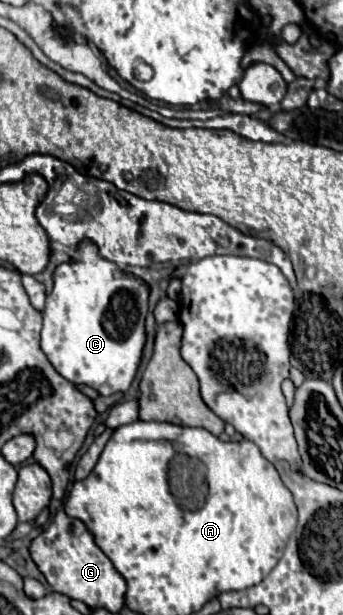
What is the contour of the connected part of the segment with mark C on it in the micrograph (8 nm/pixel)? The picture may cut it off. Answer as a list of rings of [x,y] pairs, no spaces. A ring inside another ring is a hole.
[[[83,239],[77,249],[75,249],[75,255],[71,257],[71,261],[67,263],[61,263],[55,267],[53,271],[53,291],[47,295],[47,305],[45,305],[45,313],[43,313],[43,331],[41,331],[41,349],[43,353],[47,355],[47,359],[51,361],[51,365],[55,367],[57,373],[61,373],[67,381],[71,383],[83,383],[83,385],[89,385],[93,387],[95,391],[99,391],[101,395],[111,395],[111,393],[125,393],[137,373],[137,367],[141,363],[141,353],[143,353],[143,347],[145,347],[145,339],[147,339],[147,333],[145,333],[145,317],[147,317],[147,311],[149,311],[149,285],[131,275],[131,273],[125,273],[117,263],[113,261],[107,261],[99,255],[99,249],[97,245],[91,241],[91,239]]]

